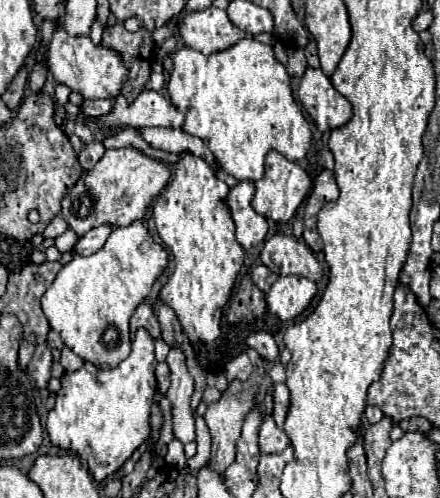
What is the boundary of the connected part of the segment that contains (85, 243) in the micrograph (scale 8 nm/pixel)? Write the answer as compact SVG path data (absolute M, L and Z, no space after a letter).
M103 224L103 226L97 226L97 228L89 230L85 236L79 238L79 242L77 242L77 246L75 246L75 248L77 248L77 254L81 254L81 256L91 256L91 254L95 254L97 250L101 250L103 244L105 244L105 240L107 240L107 236L111 234L111 230L113 230L111 224Z

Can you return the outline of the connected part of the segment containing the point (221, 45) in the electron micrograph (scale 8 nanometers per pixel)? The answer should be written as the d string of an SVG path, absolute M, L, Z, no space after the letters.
M209 6L207 10L185 10L179 18L179 34L185 46L203 54L215 54L247 34L231 24L225 10Z

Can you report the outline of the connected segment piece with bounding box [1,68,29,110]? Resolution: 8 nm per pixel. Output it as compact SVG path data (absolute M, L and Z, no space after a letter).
M25 68L19 70L19 74L15 76L15 80L9 84L7 92L1 96L1 100L11 108L15 110L19 104L21 104L21 98L23 98L23 92L25 92L25 84L27 84L27 78L29 78L29 72Z

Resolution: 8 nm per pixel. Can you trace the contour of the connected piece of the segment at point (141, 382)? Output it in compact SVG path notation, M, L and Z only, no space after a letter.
M139 328L129 358L125 358L117 368L101 370L87 362L81 370L63 374L61 390L57 392L55 408L49 410L45 428L53 446L71 450L89 464L95 482L113 476L149 438L149 416L157 388L155 366L153 340L147 330Z

